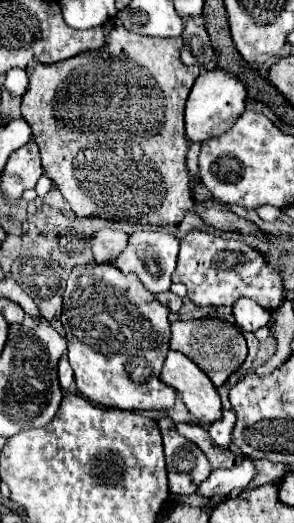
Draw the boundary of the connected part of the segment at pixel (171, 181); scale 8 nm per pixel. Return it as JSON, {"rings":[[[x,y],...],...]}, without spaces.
{"rings":[[[118,18],[104,24],[106,44],[100,50],[82,52],[58,64],[26,66],[30,86],[22,98],[22,118],[30,124],[34,142],[40,148],[44,174],[62,192],[78,216],[96,216],[128,224],[180,224],[184,214],[198,214],[208,226],[236,232],[240,236],[268,238],[256,224],[236,216],[218,200],[198,202],[192,198],[186,152],[190,140],[184,132],[184,106],[198,66],[186,66],[180,60],[180,38],[150,38],[128,32]]]}

